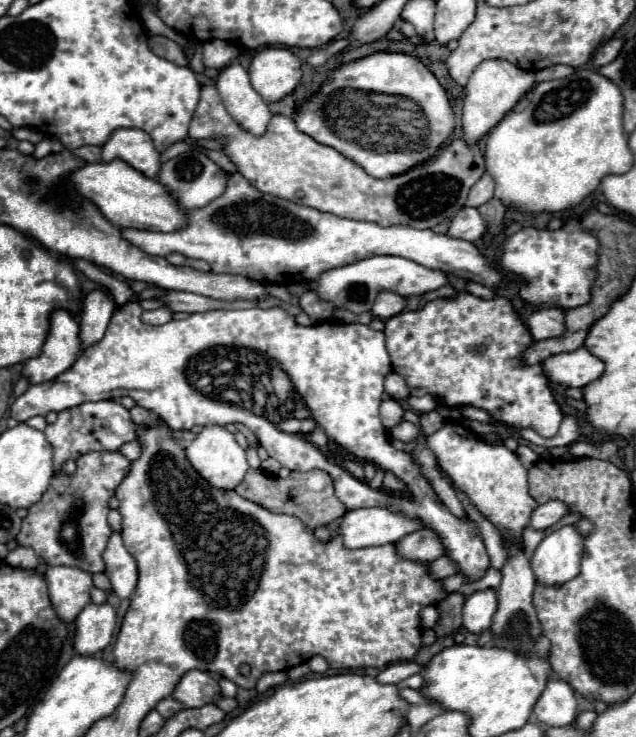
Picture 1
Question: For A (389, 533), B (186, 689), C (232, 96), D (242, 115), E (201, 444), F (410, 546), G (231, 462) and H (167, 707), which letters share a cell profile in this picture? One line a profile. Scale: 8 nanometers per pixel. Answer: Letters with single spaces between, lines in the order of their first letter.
A
B
C D
E G
F
H

